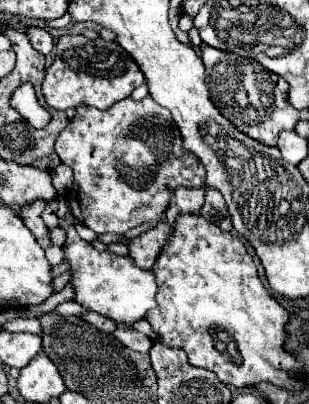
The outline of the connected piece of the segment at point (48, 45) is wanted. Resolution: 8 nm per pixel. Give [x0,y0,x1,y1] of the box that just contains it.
[26,25,54,55]

